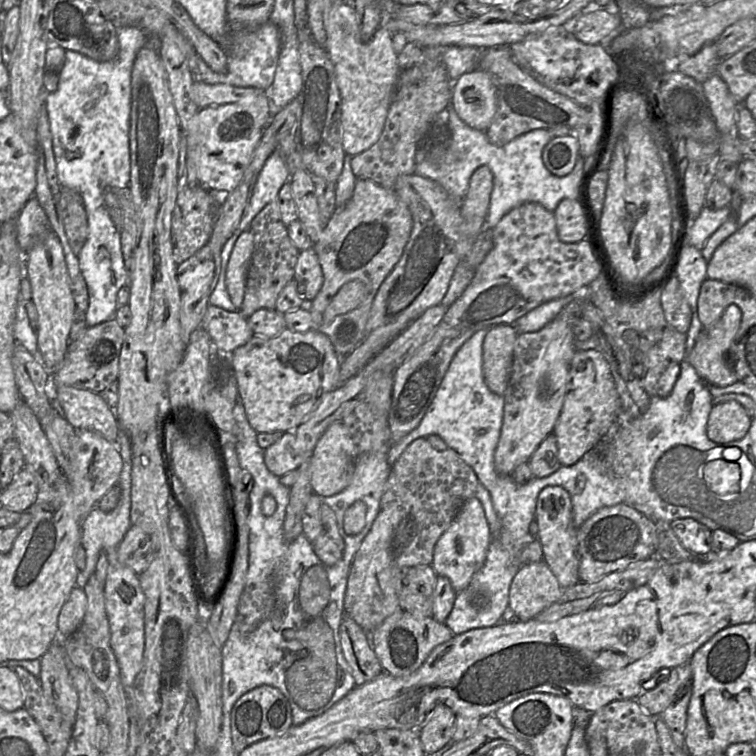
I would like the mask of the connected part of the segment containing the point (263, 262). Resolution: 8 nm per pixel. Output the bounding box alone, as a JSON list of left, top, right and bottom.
[237,201,300,317]

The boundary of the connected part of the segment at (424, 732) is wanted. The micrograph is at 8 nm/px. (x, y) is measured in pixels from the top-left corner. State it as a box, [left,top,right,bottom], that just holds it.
[418,704,456,754]

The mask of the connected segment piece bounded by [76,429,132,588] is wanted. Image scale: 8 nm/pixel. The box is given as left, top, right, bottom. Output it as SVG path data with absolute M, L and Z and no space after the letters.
M120 429L120 435L115 444L118 446L123 459L122 470L117 483L121 490L121 496L117 507L111 512L104 512L97 505L91 511L83 525L81 544L86 553L86 566L83 570L79 571L77 577L76 586L80 588L84 588L90 576L95 573L100 555L105 551L115 551L132 525L130 519L132 442L129 436Z

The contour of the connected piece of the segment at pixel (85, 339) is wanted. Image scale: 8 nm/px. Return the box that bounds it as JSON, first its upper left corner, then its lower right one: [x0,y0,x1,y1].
[51,317,125,392]

